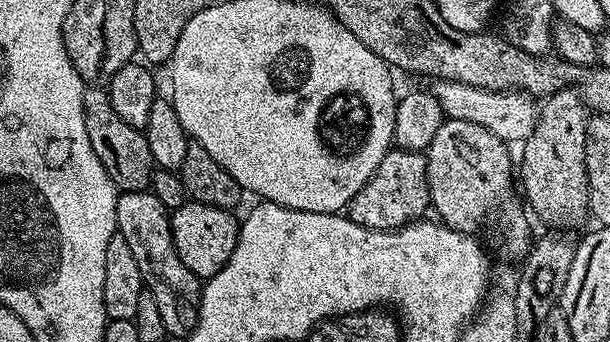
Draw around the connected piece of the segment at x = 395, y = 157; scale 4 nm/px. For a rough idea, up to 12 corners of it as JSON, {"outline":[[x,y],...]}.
{"outline":[[392,147],[347,203],[366,228],[403,228],[431,208],[427,158]]}

